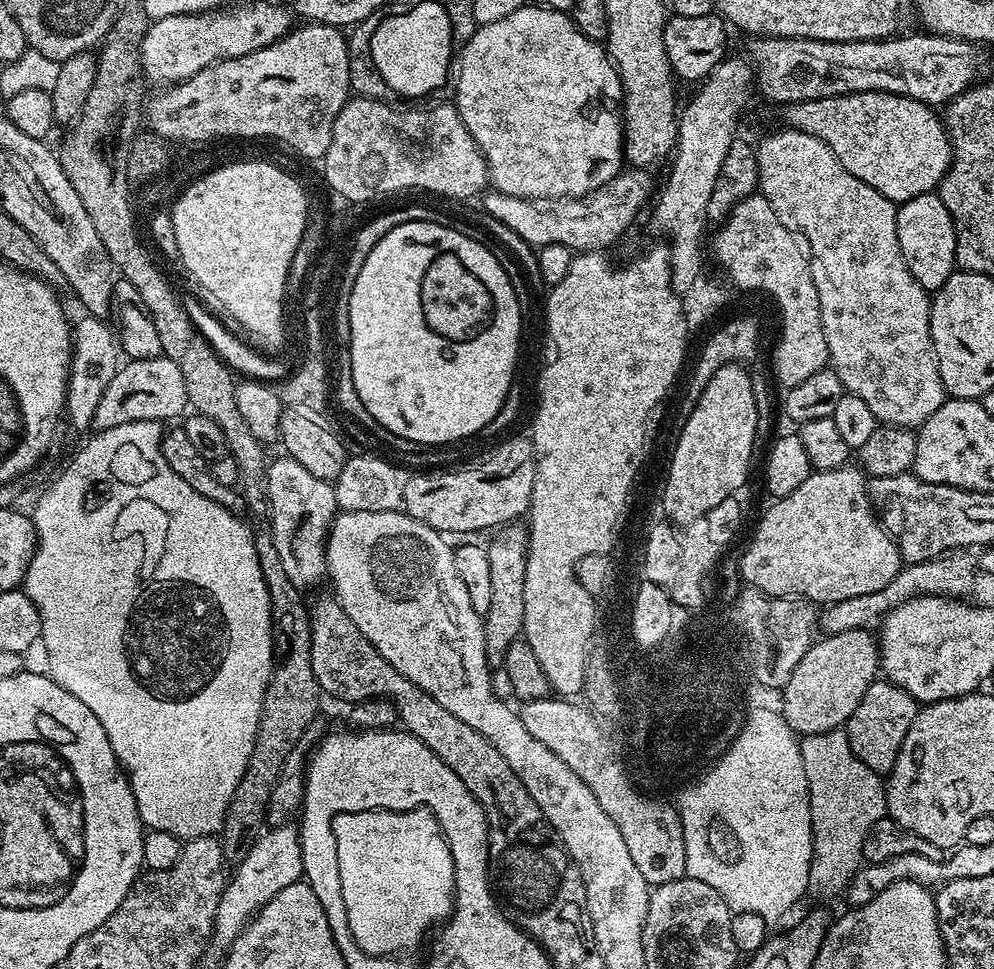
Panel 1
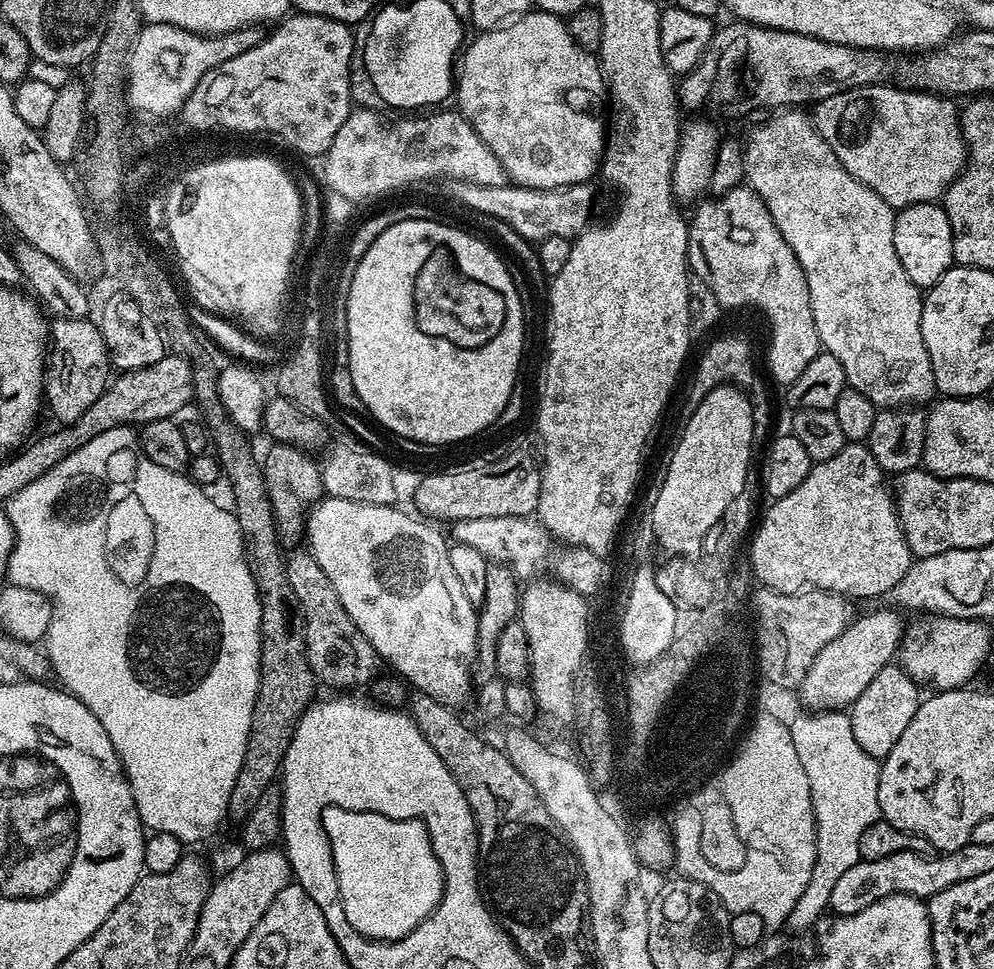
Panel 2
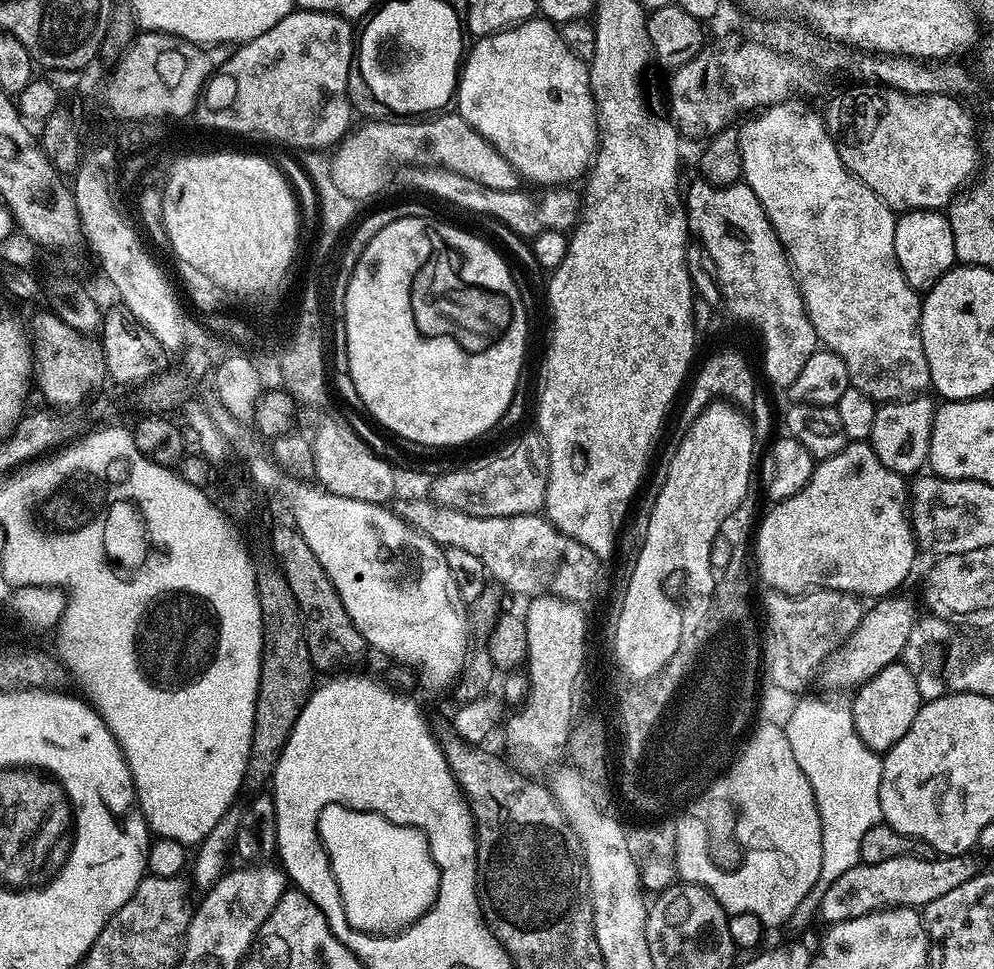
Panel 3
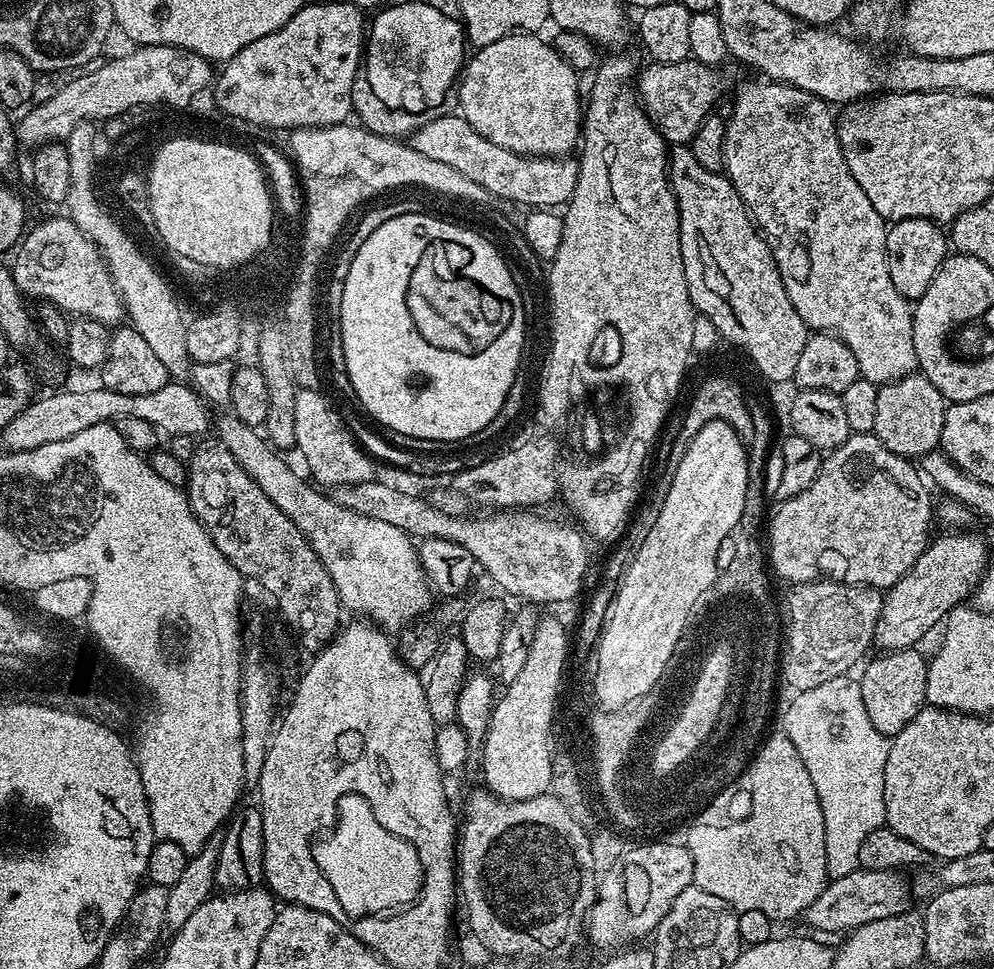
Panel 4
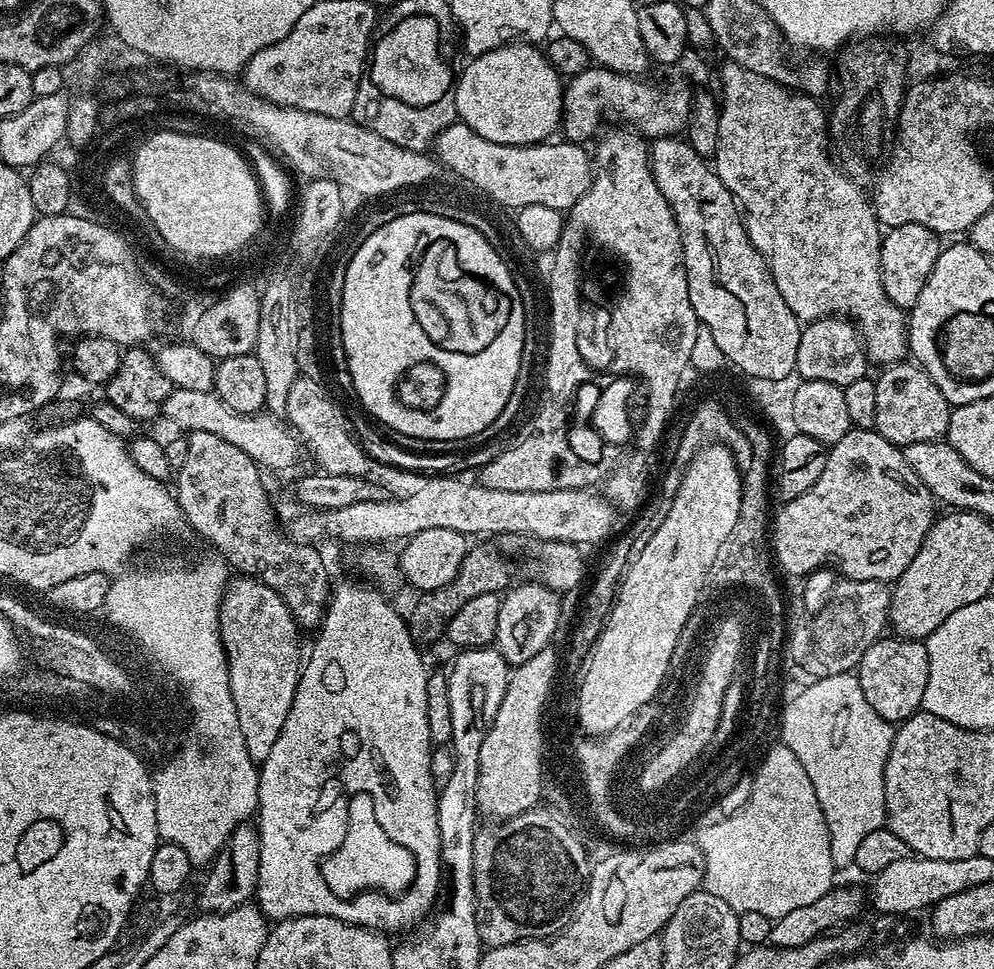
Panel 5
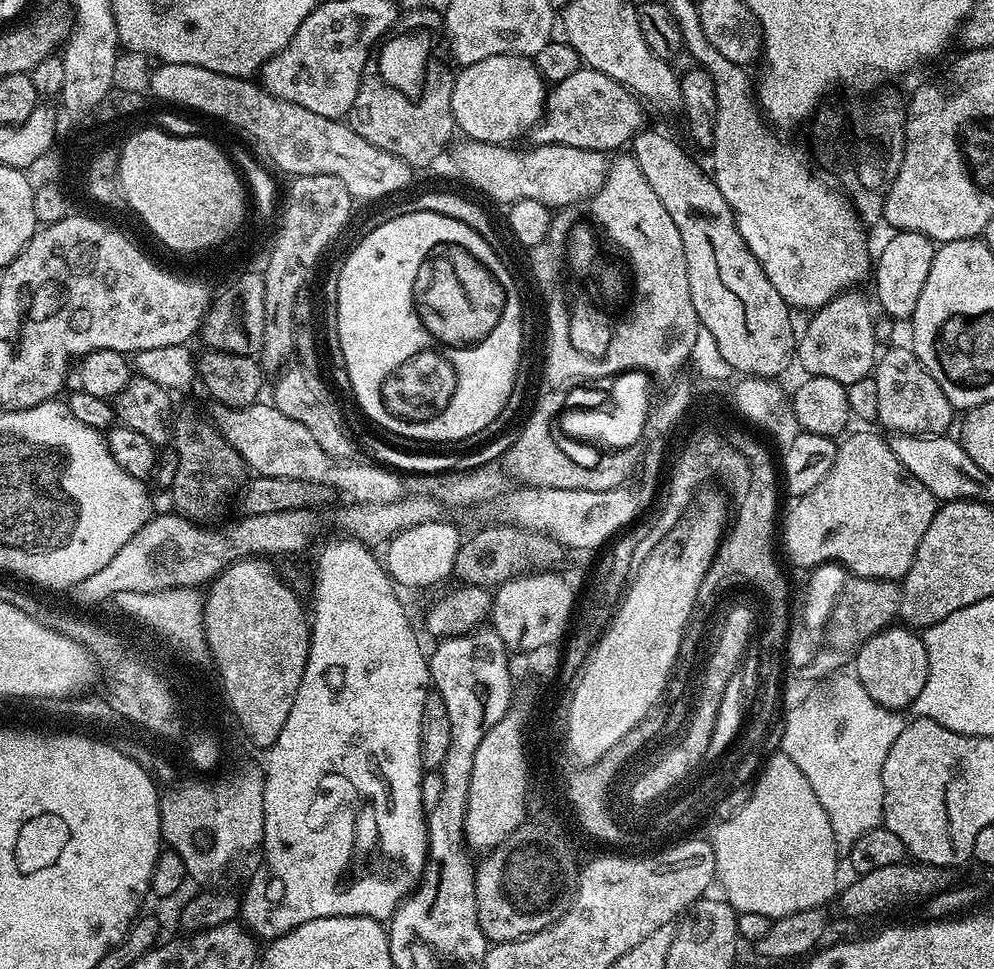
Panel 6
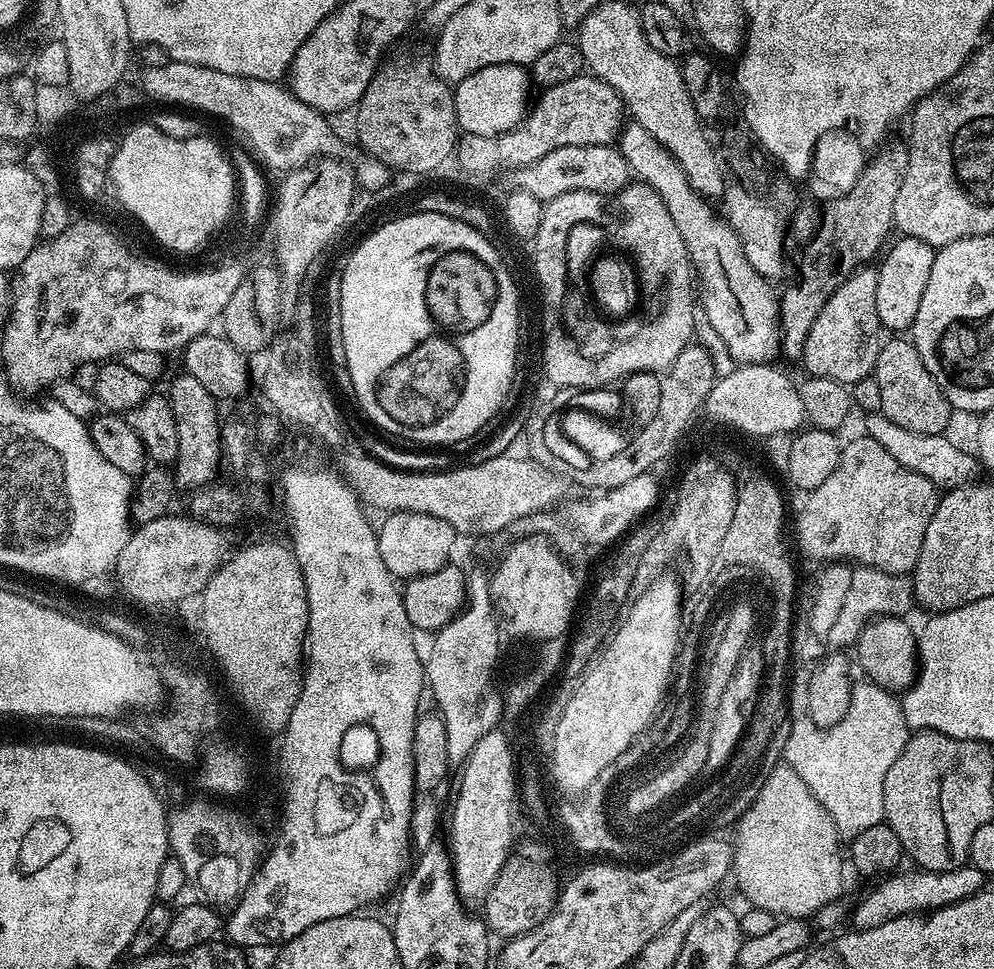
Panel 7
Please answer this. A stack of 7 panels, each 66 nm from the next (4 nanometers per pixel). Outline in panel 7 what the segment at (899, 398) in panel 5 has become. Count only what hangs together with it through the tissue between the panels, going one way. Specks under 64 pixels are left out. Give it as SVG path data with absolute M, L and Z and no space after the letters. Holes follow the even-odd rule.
M892 338L881 343L880 353L876 359L875 377L878 391L882 393L880 412L890 422L902 426L902 430L910 430L914 434L944 434L949 430L948 423L954 417L954 409L942 394L938 382L926 370L918 350L911 339Z

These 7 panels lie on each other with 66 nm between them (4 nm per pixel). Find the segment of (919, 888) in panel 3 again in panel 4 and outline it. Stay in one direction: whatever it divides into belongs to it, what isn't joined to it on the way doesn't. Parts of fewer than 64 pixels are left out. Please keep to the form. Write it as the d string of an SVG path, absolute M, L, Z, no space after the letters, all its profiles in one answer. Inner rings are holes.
M860 868L837 880L829 880L822 894L818 894L814 902L810 902L810 906L802 914L802 920L805 920L813 928L811 931L816 934L824 934L820 932L847 934L858 926L866 926L866 922L874 922L878 918L890 918L907 912L910 908L908 884L900 876L903 875L899 871L878 870L875 872Z

